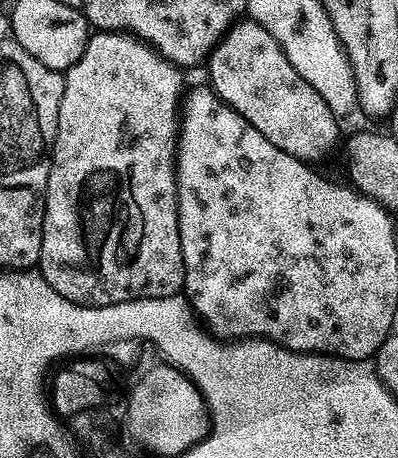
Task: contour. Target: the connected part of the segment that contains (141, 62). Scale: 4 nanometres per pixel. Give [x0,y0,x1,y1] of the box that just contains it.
[39,31,185,307]

